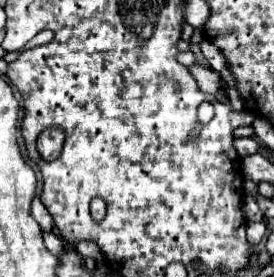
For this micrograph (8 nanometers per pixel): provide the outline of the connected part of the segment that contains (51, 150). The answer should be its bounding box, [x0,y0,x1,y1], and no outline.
[37,127,65,161]

